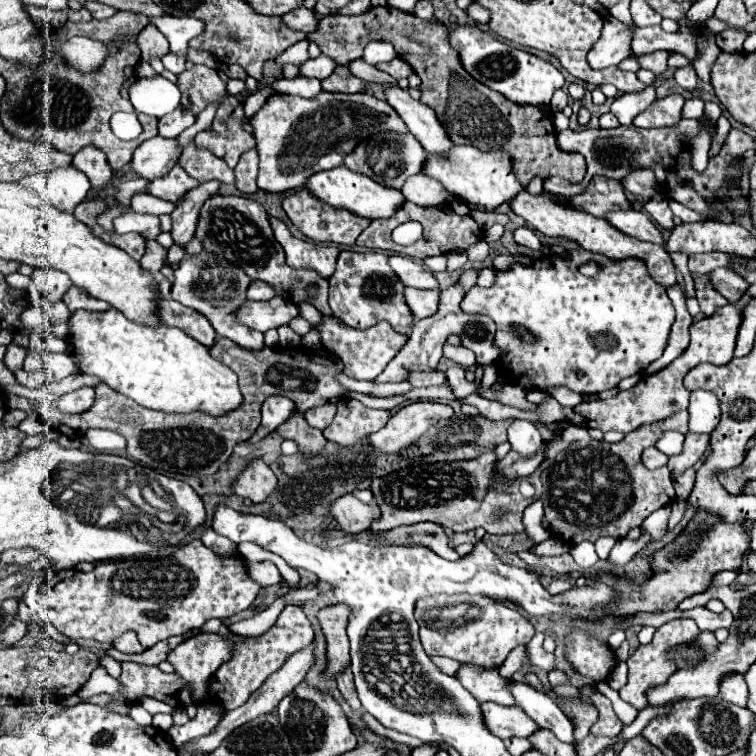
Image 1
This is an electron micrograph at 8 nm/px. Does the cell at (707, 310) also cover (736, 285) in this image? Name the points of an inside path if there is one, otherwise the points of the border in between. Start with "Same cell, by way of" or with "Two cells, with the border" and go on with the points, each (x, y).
Two cells, with the border (709, 274), (712, 284), (714, 285), (714, 288), (722, 296), (724, 296), (726, 300), (728, 300), (728, 303)

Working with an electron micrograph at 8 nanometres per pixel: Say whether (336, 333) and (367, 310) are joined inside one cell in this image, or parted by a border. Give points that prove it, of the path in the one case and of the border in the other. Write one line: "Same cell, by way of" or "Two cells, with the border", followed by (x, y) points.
Two cells, with the border (331, 315), (339, 318), (341, 323), (358, 330), (368, 329), (375, 326), (378, 322), (388, 322), (398, 334), (408, 337)

